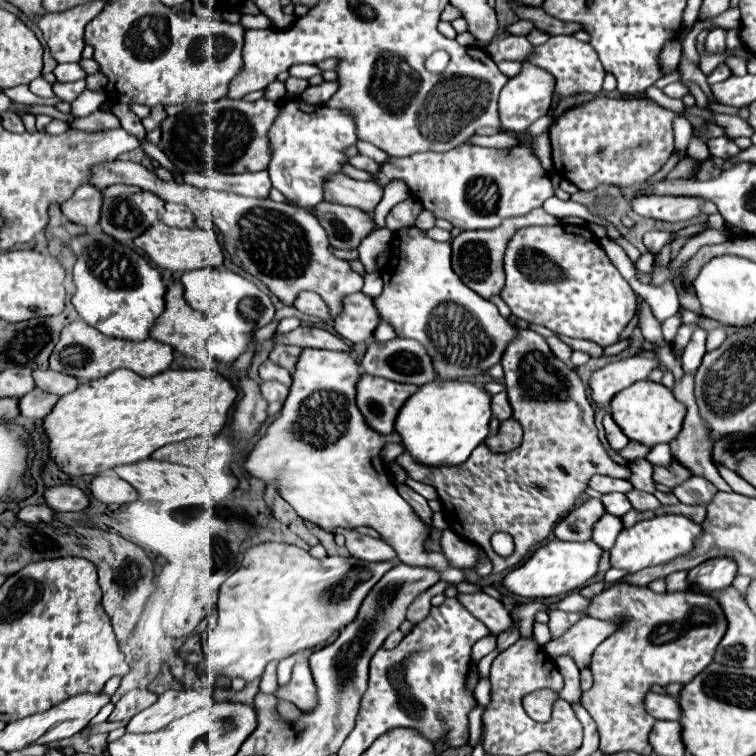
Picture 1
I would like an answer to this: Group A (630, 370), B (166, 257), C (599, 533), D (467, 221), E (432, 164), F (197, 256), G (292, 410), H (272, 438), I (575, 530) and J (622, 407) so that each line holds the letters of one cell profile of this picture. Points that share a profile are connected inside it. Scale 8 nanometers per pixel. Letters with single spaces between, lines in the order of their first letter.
A
B F
C
D E
G H
I
J

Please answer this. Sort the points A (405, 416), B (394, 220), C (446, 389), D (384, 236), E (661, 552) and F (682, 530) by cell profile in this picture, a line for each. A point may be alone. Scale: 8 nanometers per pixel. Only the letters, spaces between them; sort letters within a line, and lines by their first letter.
A C
B
D
E F

